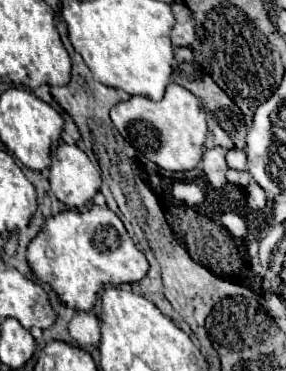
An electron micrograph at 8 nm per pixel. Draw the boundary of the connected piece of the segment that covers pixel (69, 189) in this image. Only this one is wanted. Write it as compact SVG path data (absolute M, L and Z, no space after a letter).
M62 141L54 153L54 161L50 167L50 187L52 187L52 193L62 203L66 203L68 207L82 209L86 207L86 203L92 201L92 197L100 189L100 169L92 165L92 161L86 157L86 153L80 147L68 145Z

